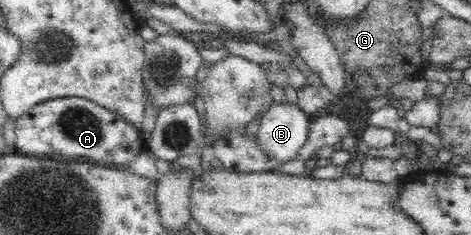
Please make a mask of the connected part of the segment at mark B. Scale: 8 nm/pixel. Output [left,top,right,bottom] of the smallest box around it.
[256,101,309,163]

